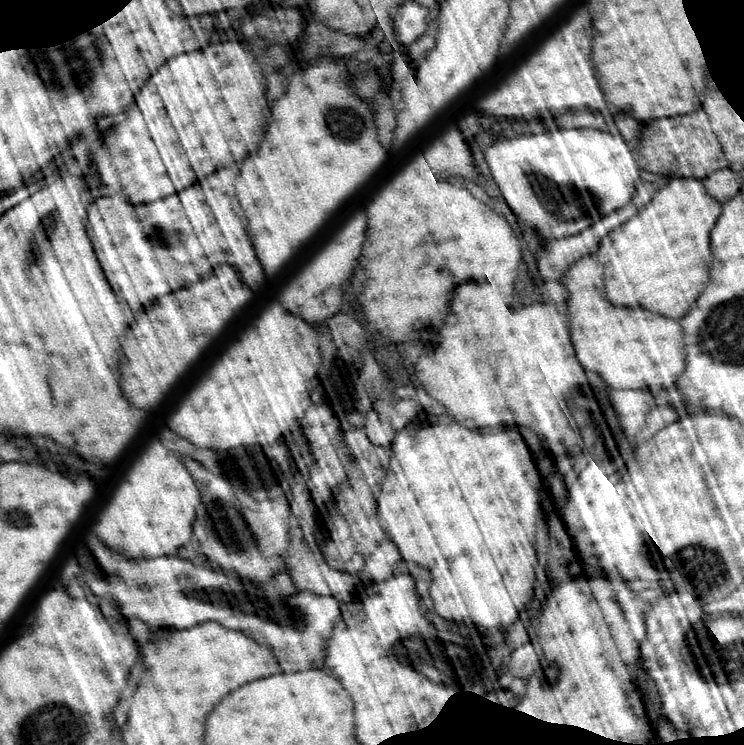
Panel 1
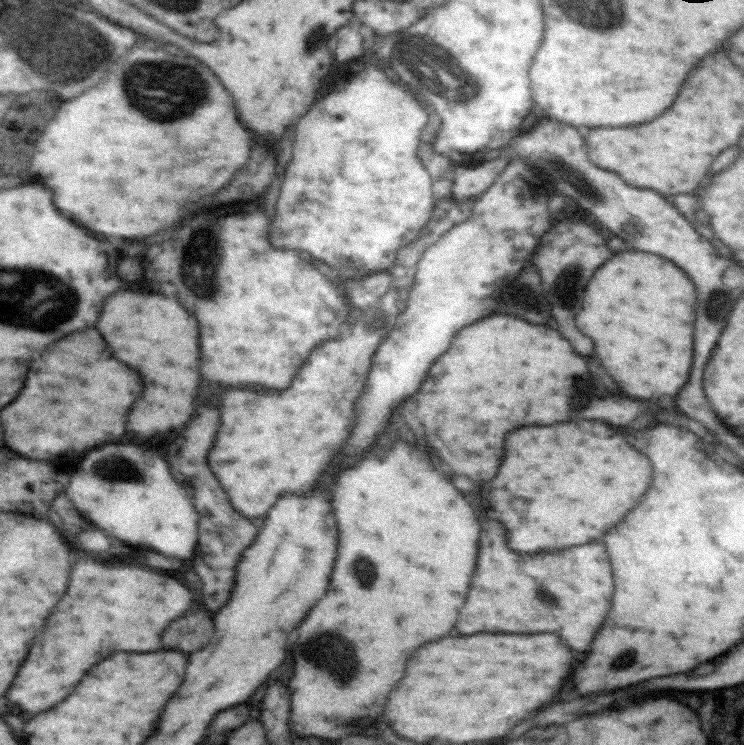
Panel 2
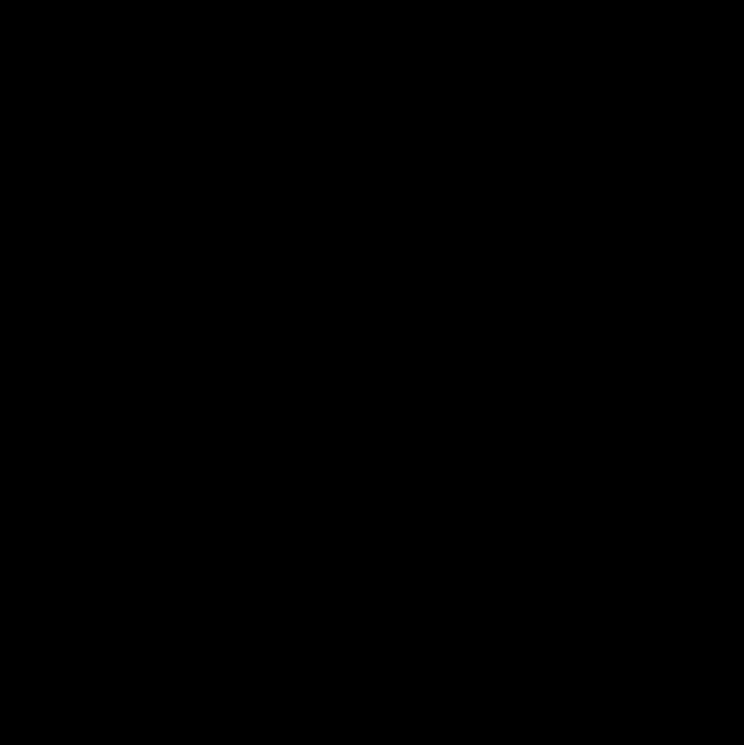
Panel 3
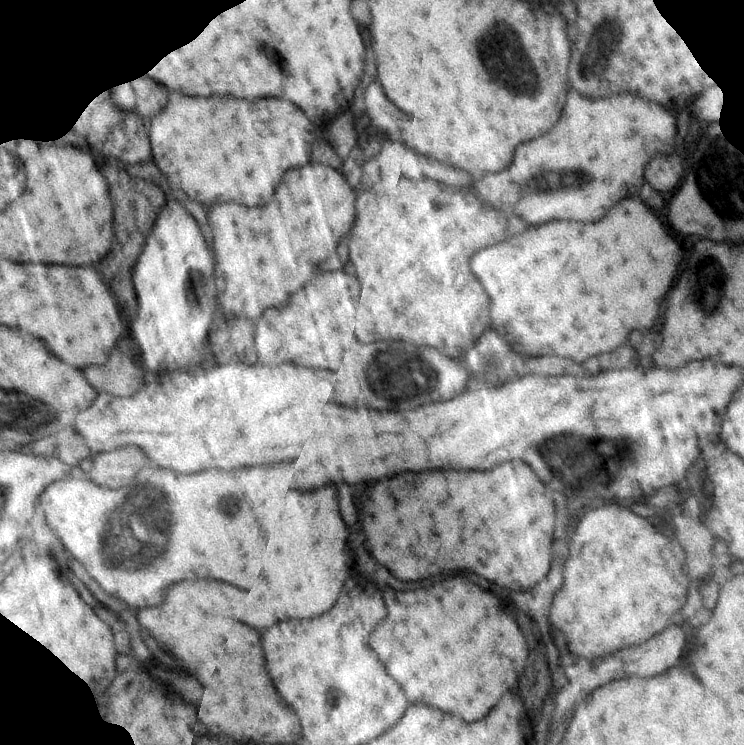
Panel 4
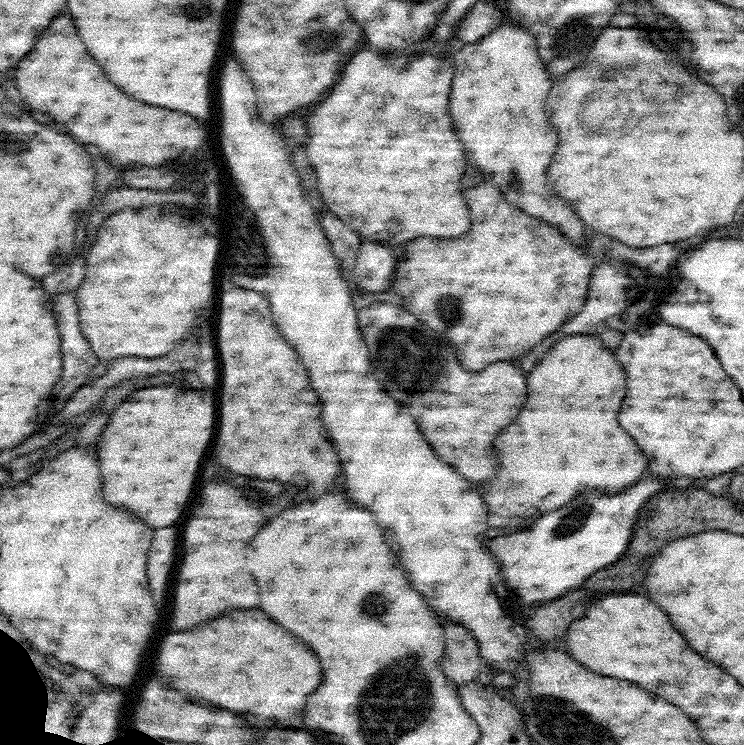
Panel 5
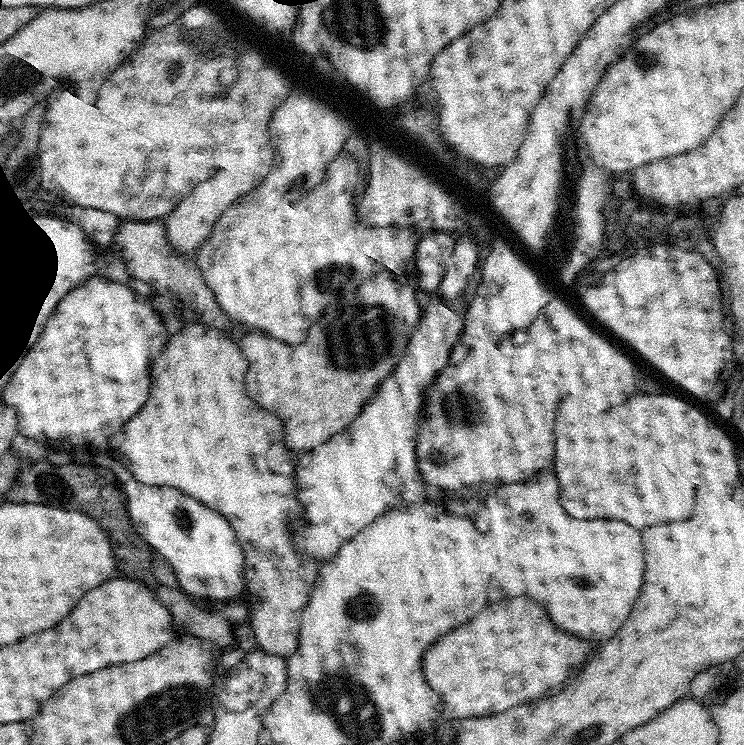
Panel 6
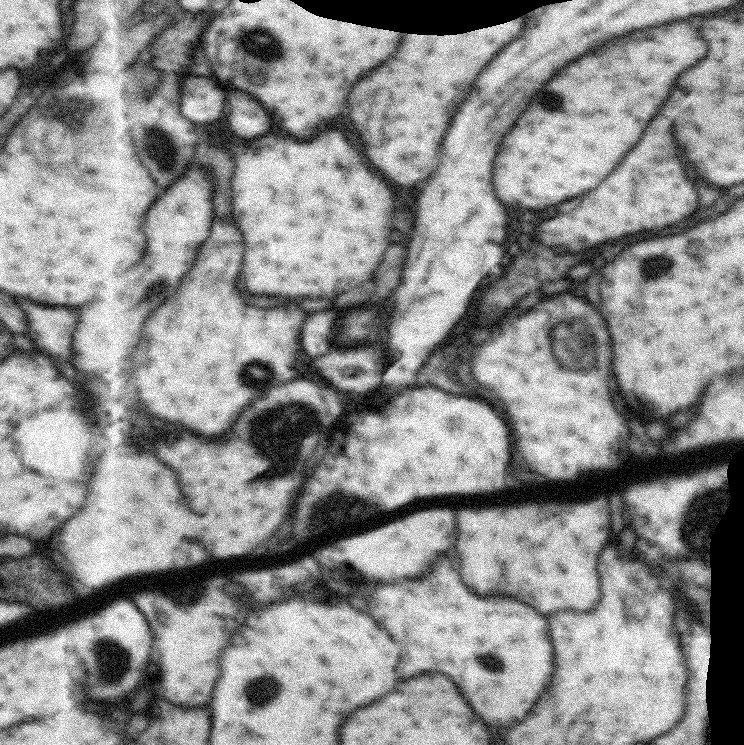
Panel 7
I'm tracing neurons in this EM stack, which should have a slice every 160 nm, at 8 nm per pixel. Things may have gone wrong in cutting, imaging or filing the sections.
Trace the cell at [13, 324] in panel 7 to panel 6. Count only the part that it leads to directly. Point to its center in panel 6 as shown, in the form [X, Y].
[100, 227]

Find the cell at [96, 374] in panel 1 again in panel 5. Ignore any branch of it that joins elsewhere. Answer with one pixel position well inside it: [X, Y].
[70, 575]

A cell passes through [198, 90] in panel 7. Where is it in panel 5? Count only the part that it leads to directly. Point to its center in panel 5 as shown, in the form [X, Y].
[483, 18]

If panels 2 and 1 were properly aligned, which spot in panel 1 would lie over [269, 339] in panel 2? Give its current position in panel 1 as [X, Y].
[478, 342]

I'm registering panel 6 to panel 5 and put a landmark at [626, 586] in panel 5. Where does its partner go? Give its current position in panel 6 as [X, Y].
[122, 564]

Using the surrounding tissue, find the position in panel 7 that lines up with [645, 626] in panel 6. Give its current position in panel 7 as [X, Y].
[548, 710]

